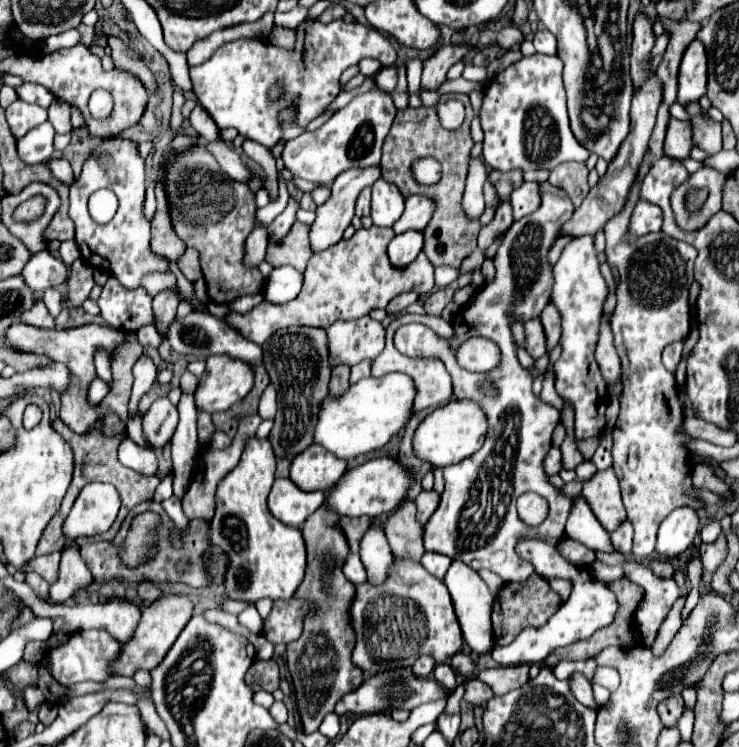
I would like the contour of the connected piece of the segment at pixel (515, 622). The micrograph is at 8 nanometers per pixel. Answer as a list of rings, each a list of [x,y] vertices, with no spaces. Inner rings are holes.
[[[538,575],[530,577],[524,583],[504,583],[504,587],[500,589],[500,593],[498,593],[496,601],[494,601],[494,609],[492,609],[494,645],[496,647],[508,645],[526,627],[542,627],[550,619],[552,609],[556,609],[560,605],[562,605],[562,601],[550,589],[550,583],[546,579],[542,579],[542,577],[538,577]]]

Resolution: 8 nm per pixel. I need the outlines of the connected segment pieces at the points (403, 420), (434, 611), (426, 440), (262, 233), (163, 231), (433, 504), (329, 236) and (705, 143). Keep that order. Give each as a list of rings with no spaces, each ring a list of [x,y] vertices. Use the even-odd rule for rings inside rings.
[[[390,373],[382,379],[362,379],[350,385],[348,391],[344,391],[336,399],[332,395],[326,395],[318,411],[318,423],[314,427],[314,445],[324,447],[344,461],[376,451],[406,427],[412,401],[414,383],[402,373]]]
[[[396,559],[382,585],[370,585],[368,581],[356,585],[356,595],[350,605],[350,625],[356,633],[352,663],[358,665],[366,677],[374,677],[390,669],[412,667],[420,655],[430,655],[436,663],[446,663],[464,645],[462,631],[458,629],[458,619],[454,617],[454,607],[444,581],[430,575],[418,561],[408,559]]]
[[[450,401],[444,407],[434,409],[426,415],[426,419],[416,427],[414,433],[414,455],[422,461],[428,461],[434,467],[446,467],[460,463],[462,459],[470,457],[474,451],[478,451],[484,445],[486,439],[486,415],[474,405],[472,401]]]
[[[264,227],[254,229],[248,239],[246,239],[246,251],[244,251],[244,265],[246,267],[258,267],[264,261],[264,253],[266,253],[266,245],[268,245],[268,235]]]
[[[162,177],[158,179],[158,185],[156,185],[156,201],[158,205],[152,219],[152,251],[176,261],[186,247],[182,245],[182,241],[178,239],[178,235],[170,225],[168,201],[166,201],[166,193],[162,191]]]
[[[432,489],[432,491],[422,491],[418,497],[416,497],[416,507],[418,507],[418,513],[416,513],[416,519],[424,525],[430,515],[434,513],[434,509],[438,507],[438,501],[440,501],[440,495]]]
[[[366,167],[366,169],[348,169],[346,173],[342,173],[332,183],[332,197],[316,209],[316,221],[310,227],[310,247],[312,247],[314,253],[328,249],[328,247],[332,247],[334,243],[338,243],[342,239],[344,229],[350,225],[350,221],[354,217],[354,203],[356,203],[358,193],[364,187],[374,185],[376,179],[380,179],[380,167]]]
[[[706,111],[692,117],[692,141],[698,149],[714,155],[722,150],[722,126],[714,121]]]

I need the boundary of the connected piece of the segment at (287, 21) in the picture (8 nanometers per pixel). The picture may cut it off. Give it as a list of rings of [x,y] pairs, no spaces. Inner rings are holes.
[[[294,7],[292,11],[286,11],[286,13],[274,13],[274,19],[276,19],[276,25],[280,27],[288,27],[288,29],[296,29],[306,17],[308,17],[308,7]]]

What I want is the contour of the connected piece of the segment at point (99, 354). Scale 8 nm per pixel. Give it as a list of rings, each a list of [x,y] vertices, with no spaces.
[[[96,349],[96,353],[94,353],[94,363],[96,363],[96,371],[98,371],[98,377],[102,377],[104,381],[112,383],[110,359],[108,359],[108,353],[106,353],[104,349]]]

